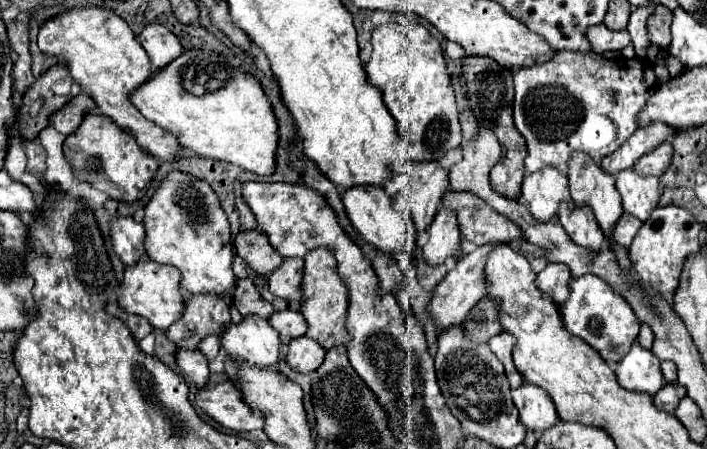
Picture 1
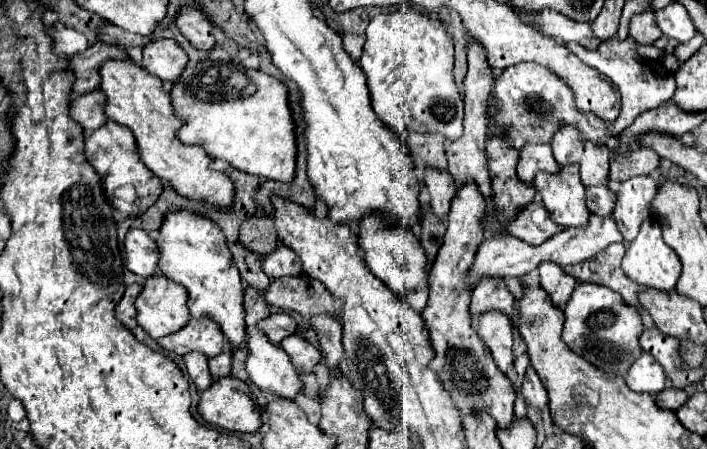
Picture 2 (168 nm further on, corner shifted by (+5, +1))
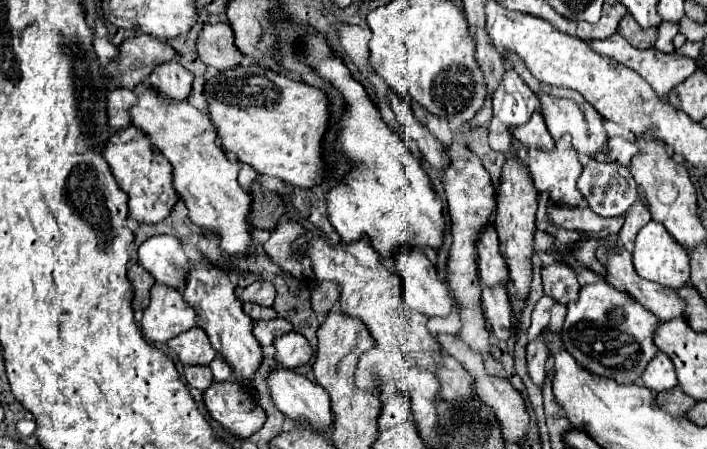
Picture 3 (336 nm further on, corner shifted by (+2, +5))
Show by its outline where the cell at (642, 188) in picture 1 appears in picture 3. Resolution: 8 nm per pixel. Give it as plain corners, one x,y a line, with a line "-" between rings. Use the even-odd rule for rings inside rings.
638,200
628,212
626,212
626,222
624,222
624,226
622,226
622,230
620,230
620,244
628,250
628,252
632,252
634,250
634,240
636,240
636,234
638,234
638,230
642,228
642,226
646,226
650,222
650,212
648,212
648,208

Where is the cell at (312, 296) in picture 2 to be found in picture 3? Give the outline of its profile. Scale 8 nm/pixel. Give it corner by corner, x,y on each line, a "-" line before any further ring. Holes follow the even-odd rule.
256,280
256,282
252,282
250,286
246,286
238,294
238,300
242,300
242,302
254,302
254,304
260,304
260,306
272,306
274,296
276,296
276,290
274,290
272,282

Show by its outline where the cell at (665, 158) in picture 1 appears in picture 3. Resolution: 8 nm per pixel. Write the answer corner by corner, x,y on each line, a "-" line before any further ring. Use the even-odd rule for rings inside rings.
614,136
614,138
608,138
608,148
604,148
604,152
600,156
594,156
596,160
610,160
610,162
618,162
618,164
624,164
628,166
630,164
630,158
638,152
638,144
622,138
622,136

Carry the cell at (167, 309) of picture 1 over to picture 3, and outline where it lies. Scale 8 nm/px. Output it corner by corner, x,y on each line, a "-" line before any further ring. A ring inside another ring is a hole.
154,284
150,304
142,316
142,332
152,342
168,342
170,338
196,326
194,310
184,302
176,288

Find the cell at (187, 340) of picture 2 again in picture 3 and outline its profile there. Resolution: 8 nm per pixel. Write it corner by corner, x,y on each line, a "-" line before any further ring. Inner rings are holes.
192,328
168,340
168,348
172,348
178,354
184,366
208,366
216,356
202,328

